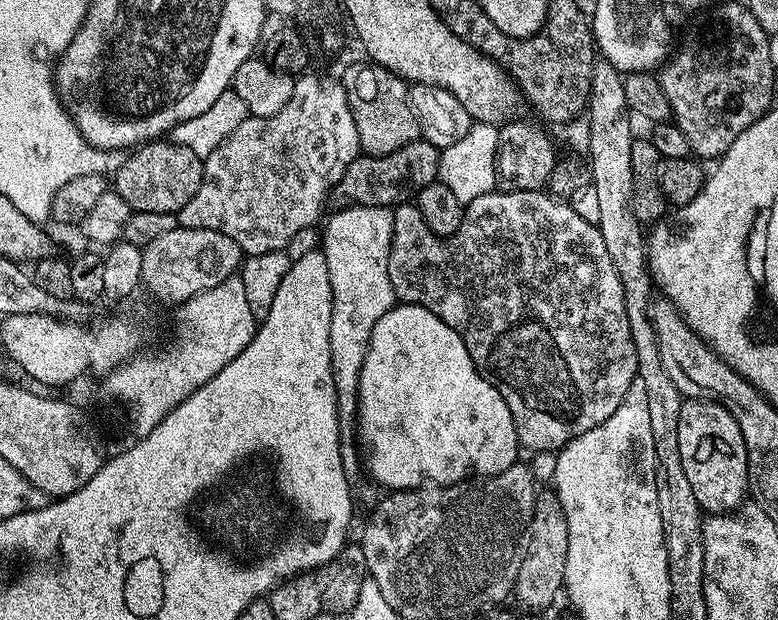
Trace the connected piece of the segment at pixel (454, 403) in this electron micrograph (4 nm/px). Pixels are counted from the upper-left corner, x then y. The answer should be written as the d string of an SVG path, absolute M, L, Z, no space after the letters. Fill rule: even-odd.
M397 303L395 307L384 313L382 318L378 319L377 325L374 326L373 332L370 334L369 346L360 370L354 428L364 435L364 456L368 459L368 472L377 480L375 483L381 489L384 487L384 490L405 492L408 488L458 484L467 481L471 476L476 478L497 476L499 472L508 468L510 462L517 459L516 423L510 414L510 406L506 406L502 394L498 394L498 390L488 381L488 377L483 376L471 364L470 354L463 346L464 343L460 335L450 326L446 326L446 322L442 322L442 318L438 318L430 310L417 304Z

